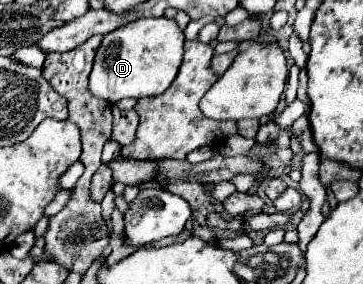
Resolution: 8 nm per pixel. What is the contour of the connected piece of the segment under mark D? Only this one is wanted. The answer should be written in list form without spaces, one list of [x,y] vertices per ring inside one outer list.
[[[137,18],[103,36],[89,74],[89,90],[93,96],[109,100],[145,98],[163,94],[175,80],[183,58],[183,30],[169,18]]]

